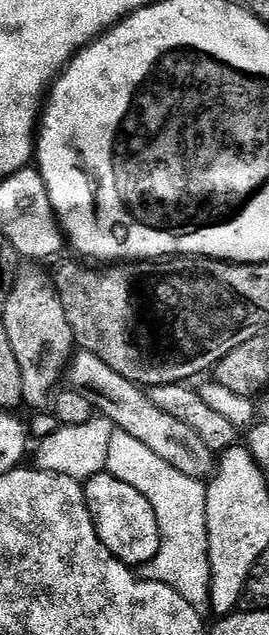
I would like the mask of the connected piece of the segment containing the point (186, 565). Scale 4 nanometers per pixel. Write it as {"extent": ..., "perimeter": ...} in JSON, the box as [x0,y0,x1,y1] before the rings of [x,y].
{"extent":[107,428,212,608],"perimeter":[[[117,428],[110,441],[107,474],[126,482],[142,493],[158,517],[160,547],[152,561],[143,564],[141,578],[170,584],[192,605],[205,608],[209,604],[212,570],[209,559],[208,525],[206,523],[207,486],[190,478],[164,461],[146,443]]]}

